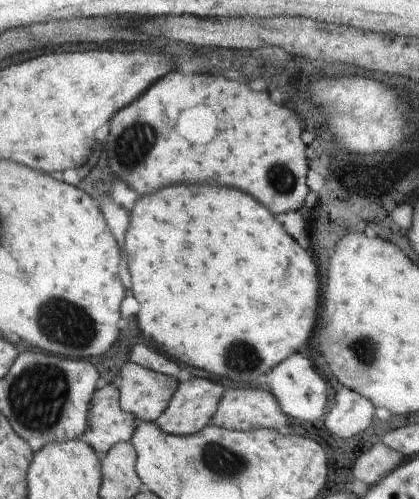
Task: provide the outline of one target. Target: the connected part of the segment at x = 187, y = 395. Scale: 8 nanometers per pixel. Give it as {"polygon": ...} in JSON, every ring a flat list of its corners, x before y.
{"polygon":[[192,376,188,381,178,384,168,407,162,415,158,416,155,423,164,433,170,435,188,436,198,433,204,426,211,423,224,391,226,389,220,382,217,383,208,378]]}

